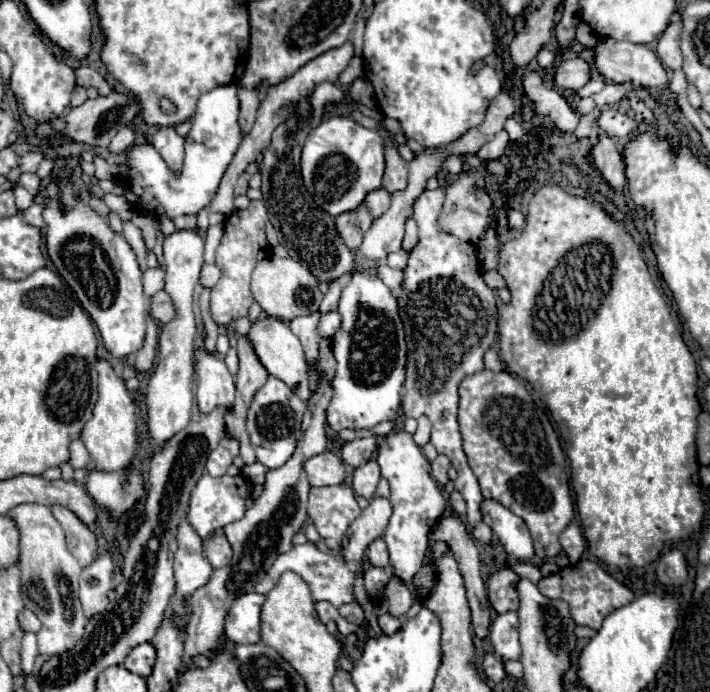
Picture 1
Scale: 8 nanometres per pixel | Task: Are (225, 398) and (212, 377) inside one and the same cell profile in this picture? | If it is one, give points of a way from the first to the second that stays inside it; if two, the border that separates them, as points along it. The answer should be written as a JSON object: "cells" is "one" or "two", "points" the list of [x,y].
{"cells":"one","points":[[220,389]]}

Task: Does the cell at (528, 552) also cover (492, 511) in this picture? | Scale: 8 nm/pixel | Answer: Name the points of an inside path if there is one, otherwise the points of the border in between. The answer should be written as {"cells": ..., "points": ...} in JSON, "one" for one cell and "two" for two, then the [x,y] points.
{"cells":"one","points":[[505,522]]}

